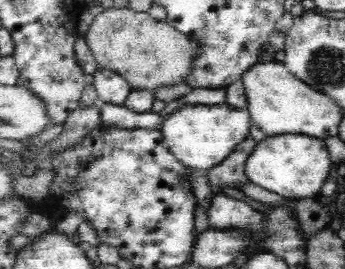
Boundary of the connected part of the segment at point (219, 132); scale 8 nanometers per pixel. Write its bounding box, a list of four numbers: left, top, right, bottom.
[162,102,251,171]

